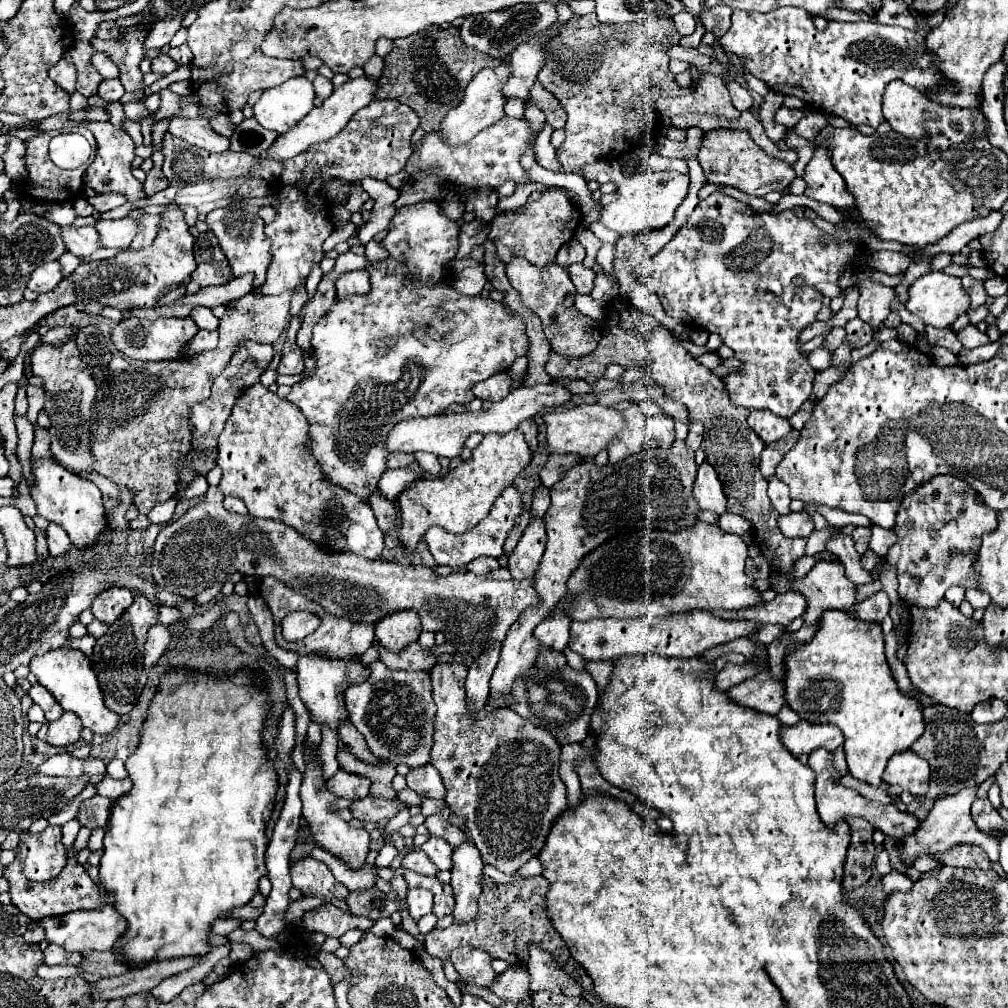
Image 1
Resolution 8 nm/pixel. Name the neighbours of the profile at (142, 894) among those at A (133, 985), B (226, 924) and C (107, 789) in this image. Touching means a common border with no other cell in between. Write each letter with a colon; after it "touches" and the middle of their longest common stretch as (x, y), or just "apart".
A: touches (164, 960)
B: touches (215, 921)
C: touches (129, 791)

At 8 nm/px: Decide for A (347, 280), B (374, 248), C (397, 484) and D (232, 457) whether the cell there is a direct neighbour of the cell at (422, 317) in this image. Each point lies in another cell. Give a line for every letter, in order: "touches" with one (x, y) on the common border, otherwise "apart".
A: touches (359, 295)
B: touches (383, 259)
C: touches (380, 478)
D: touches (316, 458)

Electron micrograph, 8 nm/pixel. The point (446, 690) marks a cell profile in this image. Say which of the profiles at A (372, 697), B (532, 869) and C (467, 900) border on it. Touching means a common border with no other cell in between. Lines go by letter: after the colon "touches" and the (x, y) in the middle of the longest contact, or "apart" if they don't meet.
A: touches (434, 714)
B: touches (526, 862)
C: touches (477, 848)

